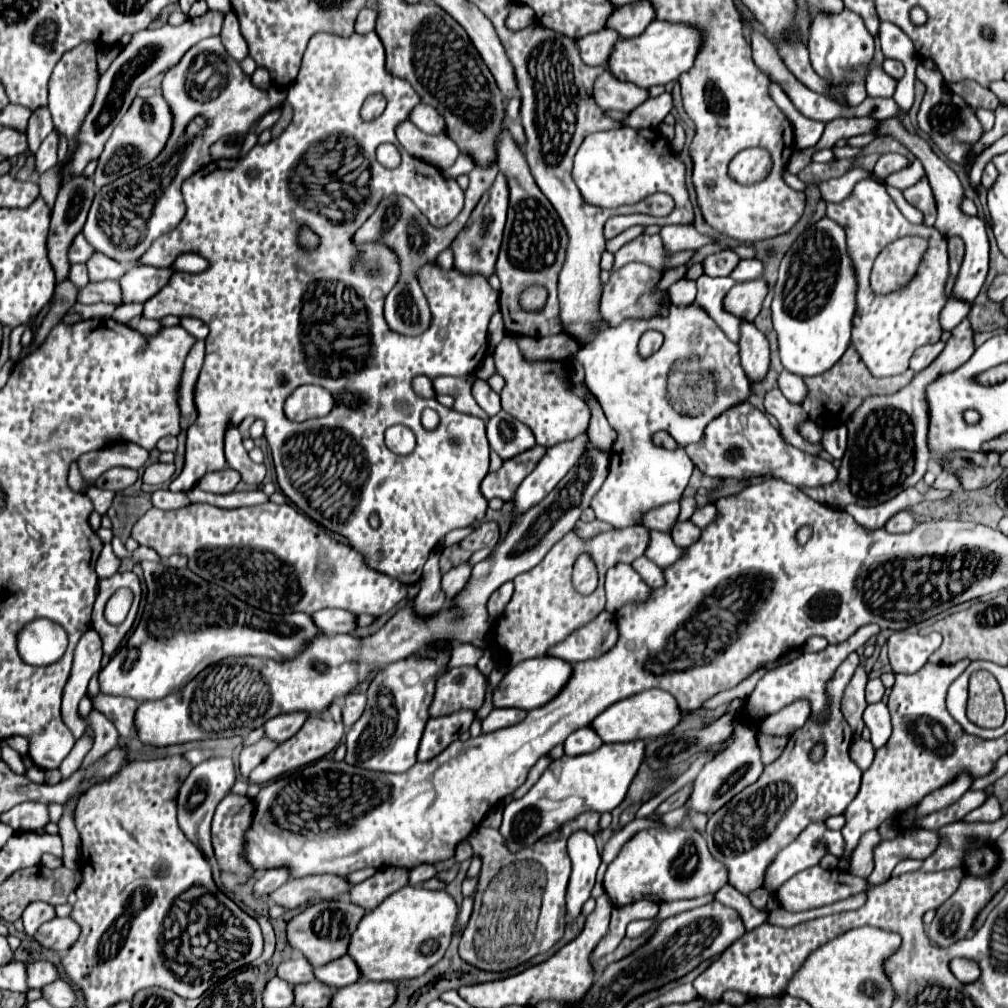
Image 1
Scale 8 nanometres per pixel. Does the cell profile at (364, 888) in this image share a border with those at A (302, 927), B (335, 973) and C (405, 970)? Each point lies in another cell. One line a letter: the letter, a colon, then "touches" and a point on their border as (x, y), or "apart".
A: touches (356, 904)
B: apart
C: touches (386, 897)

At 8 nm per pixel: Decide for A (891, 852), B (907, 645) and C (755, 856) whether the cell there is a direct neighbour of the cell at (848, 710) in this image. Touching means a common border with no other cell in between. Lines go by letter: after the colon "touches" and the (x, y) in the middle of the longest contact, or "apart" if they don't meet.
A: apart
B: apart
C: touches (840, 707)

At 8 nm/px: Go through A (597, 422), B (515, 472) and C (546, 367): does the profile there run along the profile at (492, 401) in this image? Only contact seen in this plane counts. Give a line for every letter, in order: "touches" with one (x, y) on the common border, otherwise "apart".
A: apart
B: apart
C: touches (500, 402)

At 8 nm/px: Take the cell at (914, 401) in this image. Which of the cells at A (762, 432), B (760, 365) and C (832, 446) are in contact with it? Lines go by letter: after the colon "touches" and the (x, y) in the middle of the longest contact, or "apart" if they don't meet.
A: touches (821, 484)
B: apart
C: touches (846, 441)

